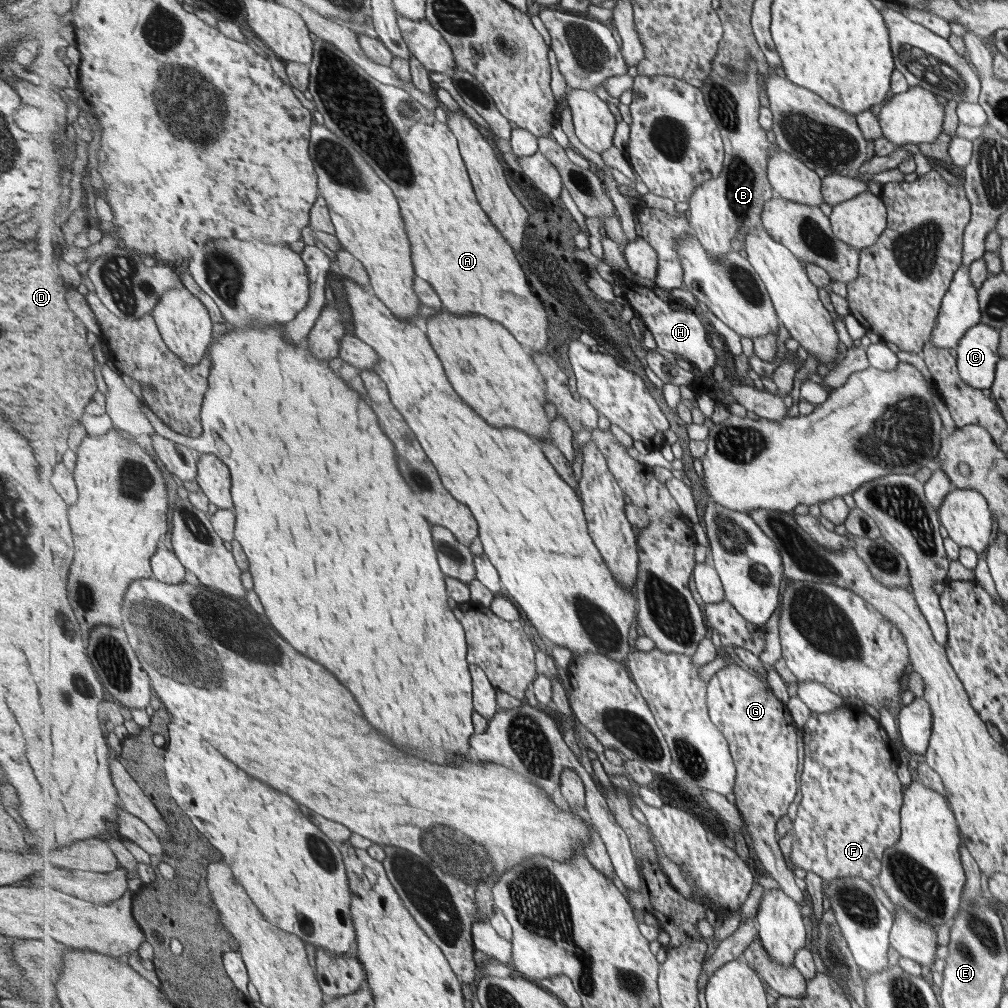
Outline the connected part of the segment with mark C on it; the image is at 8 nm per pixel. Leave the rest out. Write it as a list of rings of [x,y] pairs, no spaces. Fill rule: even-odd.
[[[980,322],[969,329],[952,351],[957,376],[974,389],[989,389],[995,380],[999,332]]]

